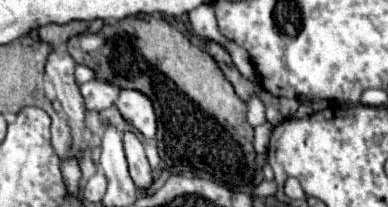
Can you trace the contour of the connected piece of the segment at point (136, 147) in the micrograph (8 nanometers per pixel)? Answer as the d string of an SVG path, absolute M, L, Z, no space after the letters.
M124 131L124 149L126 149L126 159L130 165L130 175L136 183L138 189L146 189L152 185L152 169L144 153L144 145L140 137L132 131Z

